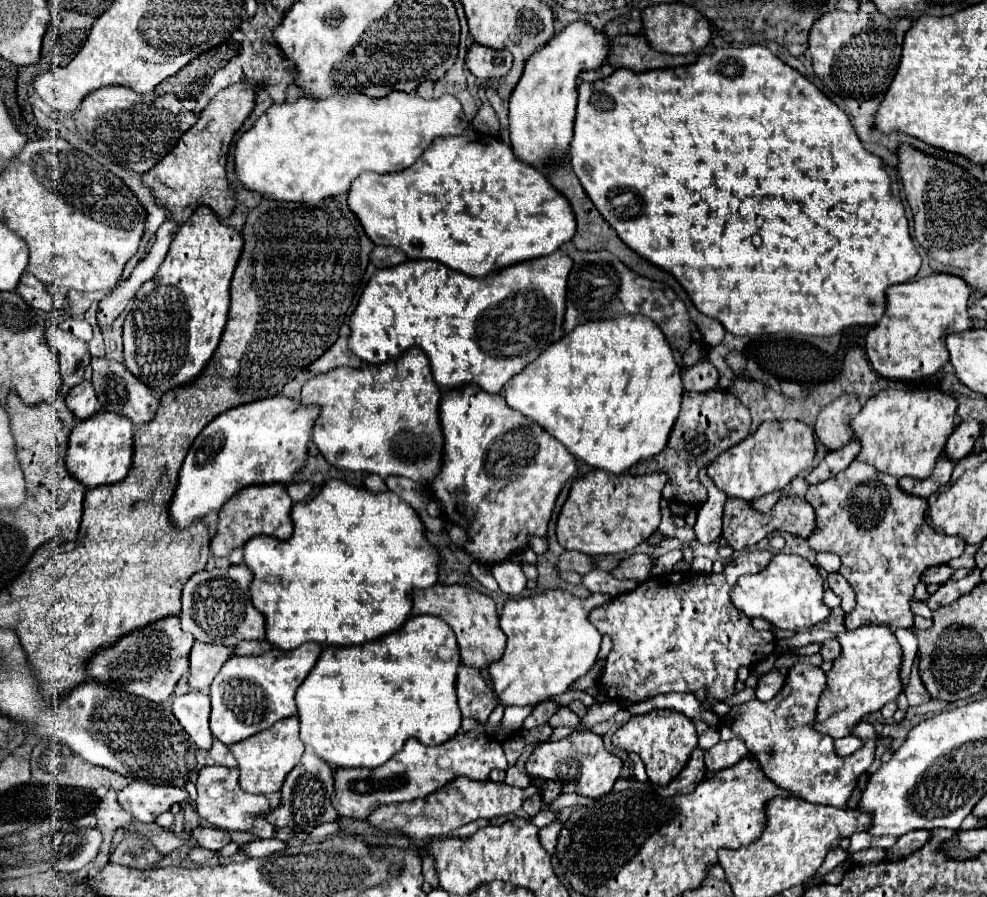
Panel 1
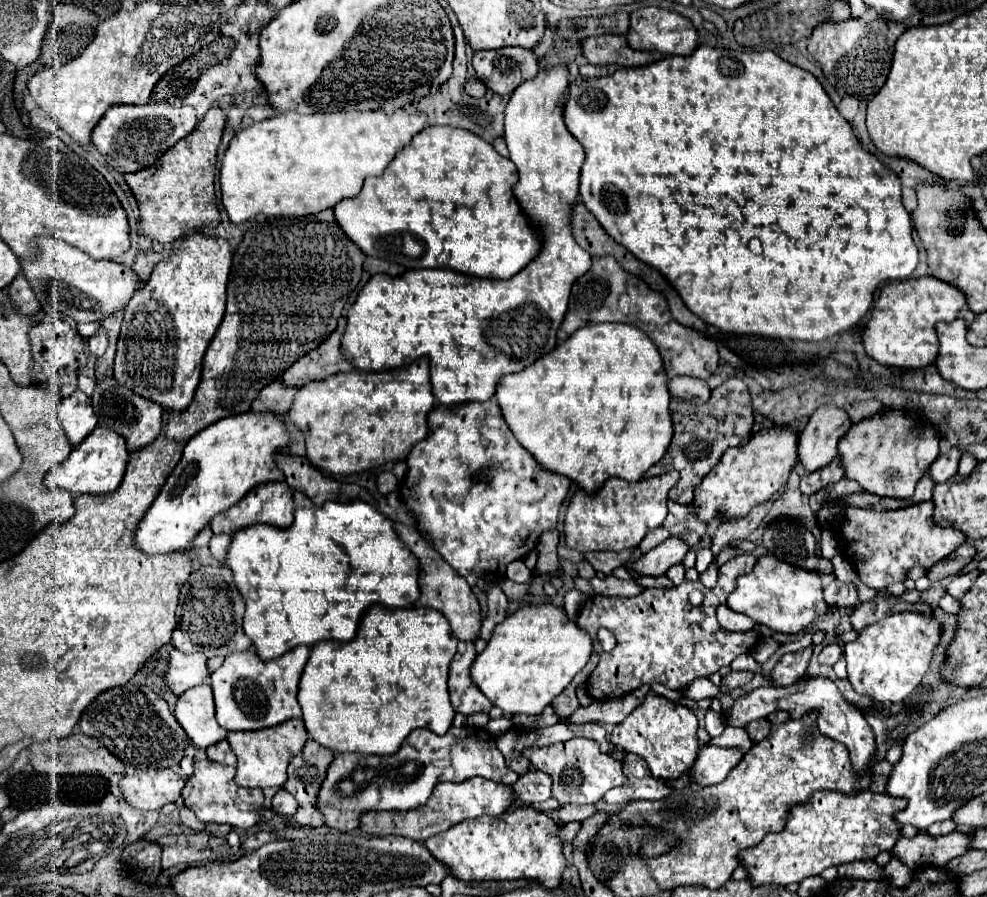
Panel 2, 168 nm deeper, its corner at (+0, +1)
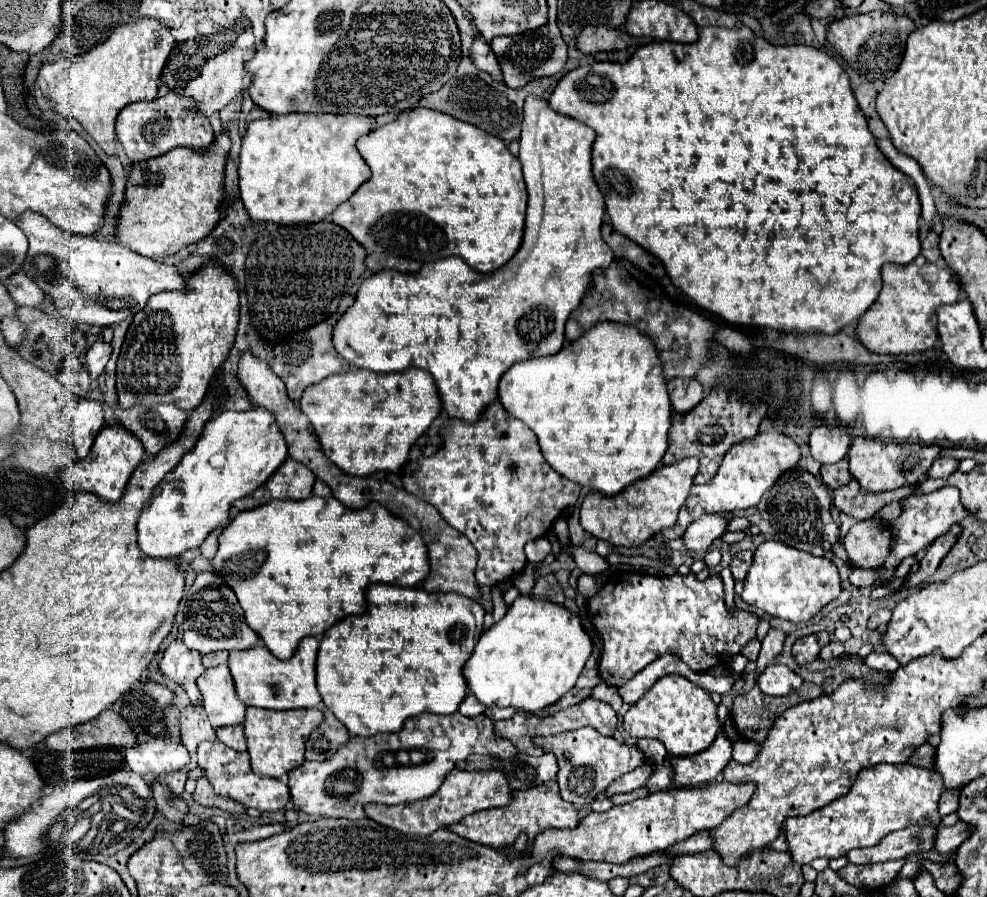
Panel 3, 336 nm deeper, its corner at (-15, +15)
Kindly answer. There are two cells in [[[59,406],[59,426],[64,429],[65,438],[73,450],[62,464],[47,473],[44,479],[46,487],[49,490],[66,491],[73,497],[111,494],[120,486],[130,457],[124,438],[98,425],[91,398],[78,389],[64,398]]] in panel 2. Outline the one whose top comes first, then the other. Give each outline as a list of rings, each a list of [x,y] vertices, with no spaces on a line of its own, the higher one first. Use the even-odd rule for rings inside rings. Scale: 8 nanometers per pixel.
[[[76,389],[68,398],[64,398],[59,406],[59,426],[64,429],[69,445],[77,449],[98,425],[91,398]]]
[[[97,425],[83,440],[83,445],[73,449],[62,464],[47,473],[44,483],[49,490],[66,491],[73,497],[84,494],[108,495],[120,486],[129,457],[124,438],[113,433],[113,430]]]

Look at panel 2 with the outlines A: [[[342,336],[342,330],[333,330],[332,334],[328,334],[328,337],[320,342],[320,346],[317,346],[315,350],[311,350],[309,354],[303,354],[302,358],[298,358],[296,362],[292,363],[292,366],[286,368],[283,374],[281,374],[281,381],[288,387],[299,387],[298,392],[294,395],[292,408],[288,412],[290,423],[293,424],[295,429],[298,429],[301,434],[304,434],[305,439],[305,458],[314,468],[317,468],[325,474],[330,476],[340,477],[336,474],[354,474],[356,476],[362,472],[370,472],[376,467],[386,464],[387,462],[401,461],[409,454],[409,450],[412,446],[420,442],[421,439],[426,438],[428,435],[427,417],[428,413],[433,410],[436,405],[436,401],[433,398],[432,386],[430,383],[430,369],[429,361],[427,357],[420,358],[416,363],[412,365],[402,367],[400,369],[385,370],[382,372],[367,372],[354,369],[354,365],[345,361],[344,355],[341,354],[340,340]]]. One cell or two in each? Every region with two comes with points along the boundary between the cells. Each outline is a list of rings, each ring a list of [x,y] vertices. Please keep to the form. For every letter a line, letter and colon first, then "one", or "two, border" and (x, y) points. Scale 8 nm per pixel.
A: two, border (353, 369), (336, 373), (323, 380), (310, 381), (299, 387)

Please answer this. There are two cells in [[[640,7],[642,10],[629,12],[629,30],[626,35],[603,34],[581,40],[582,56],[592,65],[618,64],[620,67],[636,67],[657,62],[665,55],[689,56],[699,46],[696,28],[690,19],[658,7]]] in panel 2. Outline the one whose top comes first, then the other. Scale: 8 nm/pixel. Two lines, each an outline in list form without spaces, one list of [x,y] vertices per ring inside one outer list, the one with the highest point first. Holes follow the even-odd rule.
[[[644,5],[640,7],[642,10],[636,10],[636,12],[630,10],[629,12],[629,30],[625,38],[632,50],[657,52],[662,55],[689,56],[699,46],[696,28],[690,19],[677,12],[658,7]]]
[[[603,34],[580,42],[582,56],[592,65],[618,64],[620,67],[645,66],[665,55],[657,52],[632,50],[625,35]]]

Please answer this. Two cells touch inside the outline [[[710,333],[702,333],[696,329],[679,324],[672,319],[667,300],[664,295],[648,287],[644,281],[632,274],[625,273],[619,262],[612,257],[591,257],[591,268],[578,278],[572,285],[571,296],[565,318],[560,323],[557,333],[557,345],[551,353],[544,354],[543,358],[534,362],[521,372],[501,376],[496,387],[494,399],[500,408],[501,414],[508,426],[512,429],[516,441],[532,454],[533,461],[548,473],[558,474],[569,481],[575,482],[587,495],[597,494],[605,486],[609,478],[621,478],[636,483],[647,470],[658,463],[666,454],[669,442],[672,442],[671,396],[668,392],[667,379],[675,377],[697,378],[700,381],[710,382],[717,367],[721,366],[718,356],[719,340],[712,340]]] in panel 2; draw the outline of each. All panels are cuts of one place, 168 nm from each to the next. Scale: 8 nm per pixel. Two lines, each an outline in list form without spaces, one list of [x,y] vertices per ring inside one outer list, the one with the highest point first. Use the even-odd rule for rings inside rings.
[[[591,257],[591,268],[572,285],[567,312],[557,333],[557,343],[571,338],[576,330],[599,323],[622,323],[647,334],[660,352],[667,379],[690,377],[710,382],[717,367],[721,366],[719,340],[712,340],[710,333],[702,333],[674,321],[664,295],[652,290],[637,276],[625,273],[612,257]]]
[[[622,323],[588,325],[525,370],[501,376],[494,399],[516,441],[541,469],[568,478],[587,495],[594,495],[609,478],[638,482],[666,454],[673,425],[663,368],[654,342],[638,328]]]

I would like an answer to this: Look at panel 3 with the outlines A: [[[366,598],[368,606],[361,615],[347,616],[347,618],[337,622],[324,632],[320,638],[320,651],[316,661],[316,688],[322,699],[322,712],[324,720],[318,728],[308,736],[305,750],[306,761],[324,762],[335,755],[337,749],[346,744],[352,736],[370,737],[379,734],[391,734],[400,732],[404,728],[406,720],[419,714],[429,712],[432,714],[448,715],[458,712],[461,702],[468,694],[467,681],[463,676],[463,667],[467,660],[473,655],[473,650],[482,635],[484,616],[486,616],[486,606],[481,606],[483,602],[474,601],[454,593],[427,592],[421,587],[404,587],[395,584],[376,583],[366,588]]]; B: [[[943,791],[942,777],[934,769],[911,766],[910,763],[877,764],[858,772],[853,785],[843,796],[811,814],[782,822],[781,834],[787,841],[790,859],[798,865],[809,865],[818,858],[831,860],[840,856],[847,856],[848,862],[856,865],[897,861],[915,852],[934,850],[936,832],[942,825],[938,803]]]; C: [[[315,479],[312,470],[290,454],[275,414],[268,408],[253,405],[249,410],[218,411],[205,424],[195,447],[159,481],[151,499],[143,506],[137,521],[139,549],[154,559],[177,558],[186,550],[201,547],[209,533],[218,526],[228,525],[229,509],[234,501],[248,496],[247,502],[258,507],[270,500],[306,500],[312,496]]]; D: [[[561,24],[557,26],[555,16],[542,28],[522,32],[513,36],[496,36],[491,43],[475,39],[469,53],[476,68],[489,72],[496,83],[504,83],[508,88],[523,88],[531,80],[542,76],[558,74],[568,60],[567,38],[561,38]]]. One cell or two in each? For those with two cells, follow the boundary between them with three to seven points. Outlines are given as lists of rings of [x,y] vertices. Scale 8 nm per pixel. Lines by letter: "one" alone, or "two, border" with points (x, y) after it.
A: two, border (323, 707), (325, 706), (352, 735)
B: two, border (937, 826), (912, 823), (901, 829), (890, 831), (873, 845), (851, 849), (845, 855)
C: two, border (292, 455), (270, 476), (248, 496)
D: two, border (490, 43), (489, 47), (498, 62), (504, 82)

